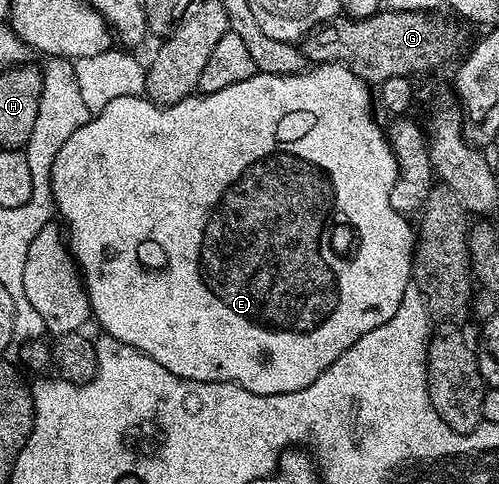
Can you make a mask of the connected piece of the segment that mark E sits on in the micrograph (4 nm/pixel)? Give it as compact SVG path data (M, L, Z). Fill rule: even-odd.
M320 63L310 69L304 69L298 75L264 75L256 73L249 77L249 81L237 81L237 85L229 85L229 89L221 89L217 93L193 94L187 99L177 101L168 107L159 107L156 103L143 95L133 97L117 97L105 105L105 109L94 112L87 123L76 129L56 157L55 168L52 171L52 189L55 194L55 210L58 218L65 224L66 234L69 236L71 254L75 256L76 263L81 268L81 274L85 280L87 296L91 302L91 314L94 322L103 326L102 330L112 335L118 343L124 343L130 347L136 347L141 353L153 357L157 365L165 365L169 373L173 373L179 379L192 379L193 381L205 381L206 383L236 383L241 389L249 389L249 393L261 393L262 395L276 395L277 393L293 393L297 389L305 389L349 349L369 329L377 329L377 325L385 325L393 313L397 313L397 305L401 305L401 297L405 297L405 289L413 282L413 260L415 258L416 228L408 216L397 213L391 204L391 190L399 176L397 161L393 157L391 143L385 137L384 128L379 127L375 115L371 112L371 99L373 103L373 91L363 79L354 74L343 63ZM91 203L95 203L95 211L135 211L135 215L67 215L67 211L75 211L75 207L83 207L83 211L91 211Z

